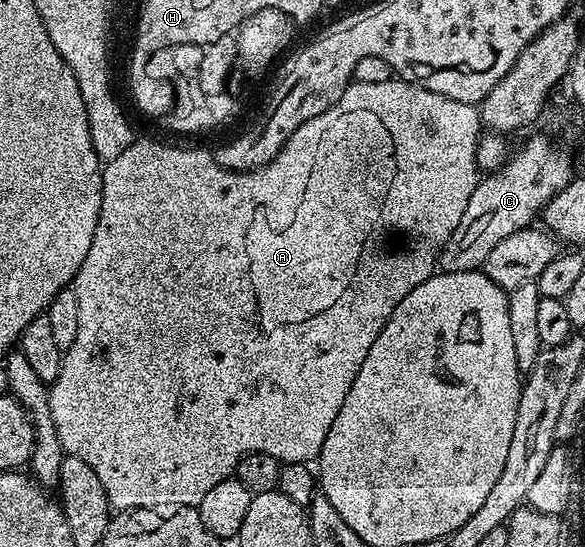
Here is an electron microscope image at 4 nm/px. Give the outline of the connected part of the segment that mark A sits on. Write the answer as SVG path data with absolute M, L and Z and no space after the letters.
M392 78L388 82L364 82L363 84L351 82L344 90L340 102L324 114L316 114L316 118L305 120L297 130L288 138L288 142L272 158L272 162L265 164L263 168L254 168L250 172L229 172L224 166L220 166L214 160L213 151L205 152L202 148L173 148L170 144L161 144L158 140L135 139L134 143L124 150L117 158L105 161L102 169L102 205L100 206L100 218L96 222L96 234L92 238L92 250L88 250L88 258L84 258L84 266L74 276L72 285L76 294L76 302L80 305L76 329L76 339L72 346L64 349L60 374L56 374L50 390L50 413L52 422L56 426L56 438L60 438L60 446L65 455L72 458L80 458L80 462L88 462L92 470L96 470L96 478L100 478L100 486L104 486L104 494L108 498L111 509L129 510L132 508L157 508L165 510L180 504L192 504L197 506L212 490L212 486L231 479L235 475L237 466L248 454L272 454L282 464L310 464L317 461L320 450L324 446L324 438L328 438L328 430L332 426L336 414L340 414L340 406L344 406L344 398L348 398L348 390L352 390L352 382L356 374L360 374L360 366L364 358L368 358L368 350L372 350L372 342L380 338L380 330L392 318L392 310L420 286L428 277L435 275L438 256L446 247L446 239L456 230L460 223L460 217L468 206L468 199L472 198L472 191L476 190L480 179L478 163L478 142L480 139L480 112L473 104L456 102L444 94L436 94L419 84L411 84L405 78Z

